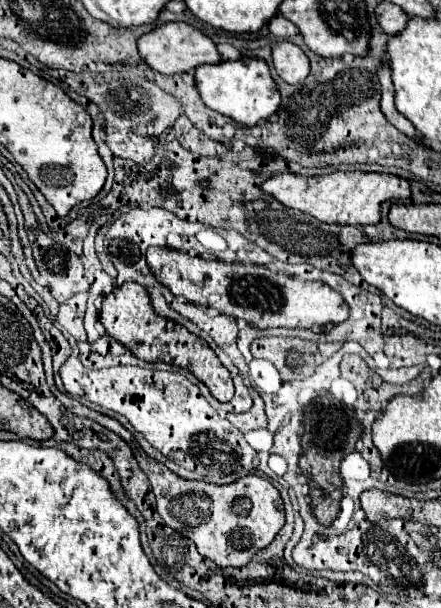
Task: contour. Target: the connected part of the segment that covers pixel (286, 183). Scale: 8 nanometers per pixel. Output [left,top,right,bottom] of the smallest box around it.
[262,172,410,226]

